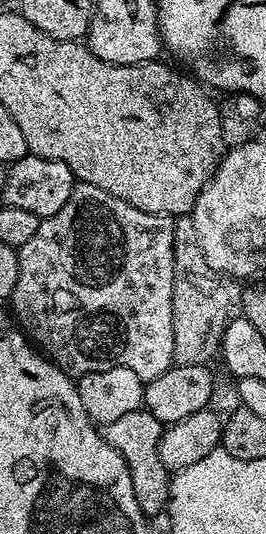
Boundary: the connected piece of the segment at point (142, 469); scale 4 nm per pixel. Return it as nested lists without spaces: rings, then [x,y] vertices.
[[[138,410],[131,414],[123,414],[123,418],[115,418],[115,422],[104,425],[105,440],[127,462],[127,470],[131,474],[131,486],[135,486],[135,502],[139,502],[139,510],[152,518],[155,514],[166,511],[169,507],[169,481],[171,473],[163,466],[159,458],[159,442],[163,425],[150,412]]]

